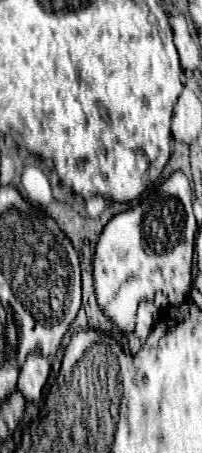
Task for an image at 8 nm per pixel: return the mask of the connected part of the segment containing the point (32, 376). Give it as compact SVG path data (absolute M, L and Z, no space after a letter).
M32 352L26 356L26 362L20 368L18 376L18 390L24 394L26 400L38 402L42 398L42 388L50 374L50 362L48 358L40 356L38 352Z

